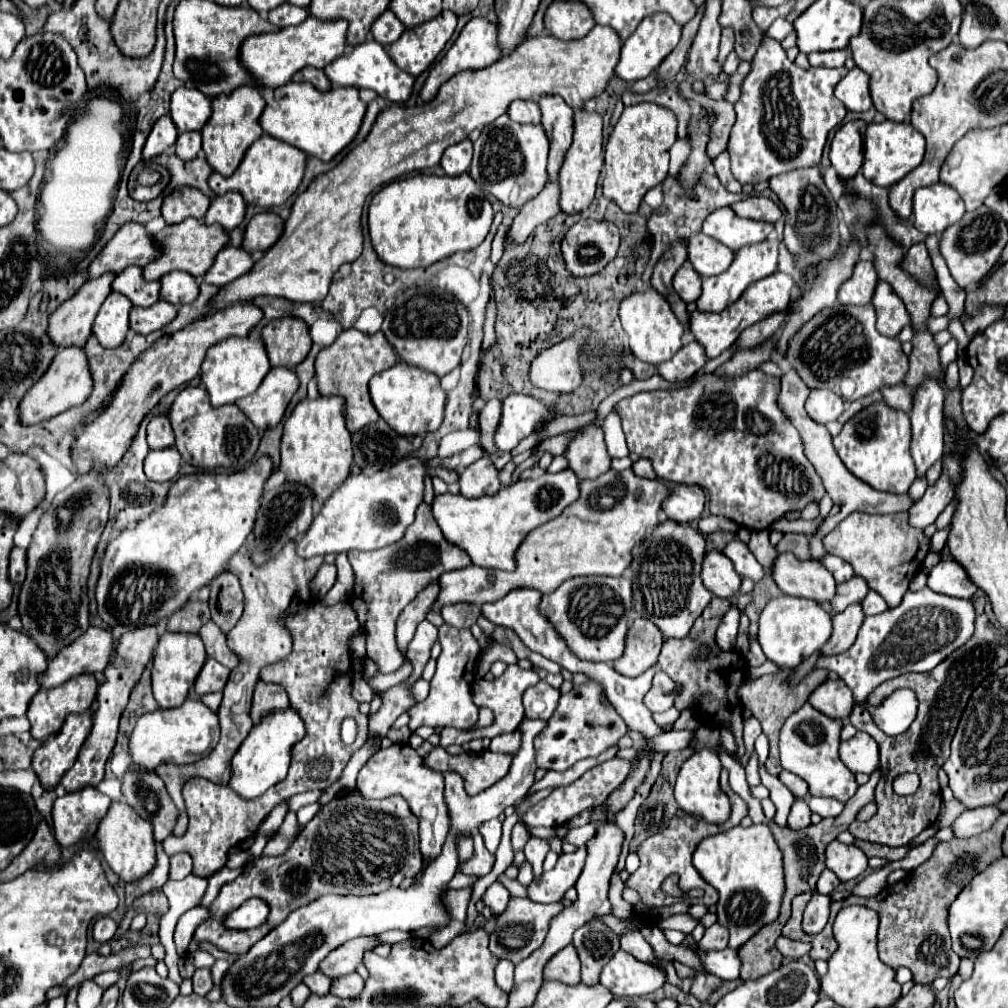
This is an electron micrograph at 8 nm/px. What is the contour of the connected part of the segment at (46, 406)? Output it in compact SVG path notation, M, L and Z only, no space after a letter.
M68 346L62 348L54 362L50 364L50 370L26 392L26 398L22 400L22 420L26 424L34 424L34 422L44 422L48 418L54 418L56 414L66 412L68 408L80 406L86 402L86 398L92 392L92 374L90 374L90 366L88 366L88 358L84 348L78 346Z

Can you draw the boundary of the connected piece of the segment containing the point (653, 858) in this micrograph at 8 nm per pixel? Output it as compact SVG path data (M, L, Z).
M722 770L722 776L720 776L720 788L722 792L730 798L730 806L732 806L732 812L730 812L730 818L722 824L708 824L704 822L702 818L696 818L688 812L682 812L678 810L676 816L670 820L670 826L650 838L646 838L646 842L642 842L642 846L636 850L638 858L640 858L640 868L636 872L630 874L630 878L624 882L626 888L632 888L640 894L640 900L638 904L634 906L634 914L642 920L648 918L648 908L662 908L662 906L670 906L676 902L676 898L668 896L662 892L662 882L670 876L670 874L678 874L680 876L680 886L682 890L690 890L690 888L702 888L706 894L704 898L700 898L698 902L700 904L706 904L706 906L712 906L718 902L718 890L714 886L710 886L700 874L698 870L692 866L692 854L696 850L696 846L706 838L706 836L712 836L712 834L718 834L718 832L724 832L736 824L740 824L740 820L748 814L748 804L736 794L732 792L730 784L728 784L728 770Z

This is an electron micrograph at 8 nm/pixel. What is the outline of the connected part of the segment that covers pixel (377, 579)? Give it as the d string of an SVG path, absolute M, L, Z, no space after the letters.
M424 502L418 506L416 520L410 528L406 528L402 540L370 552L350 552L348 558L356 578L352 608L358 614L358 622L366 636L366 656L376 662L378 672L396 672L404 664L404 658L398 654L394 642L398 614L416 598L418 590L424 590L430 582L434 582L436 576L444 572L470 566L470 558L466 558L462 550L456 550L456 546L448 546L448 542L442 538L442 532L438 530L438 524L434 522L430 506Z

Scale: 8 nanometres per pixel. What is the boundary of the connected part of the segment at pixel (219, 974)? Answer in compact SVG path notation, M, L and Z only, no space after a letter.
M216 960L216 964L210 968L210 976L212 976L214 986L220 986L220 982L222 982L222 978L224 978L228 966L230 966L230 964L228 964L226 960Z

